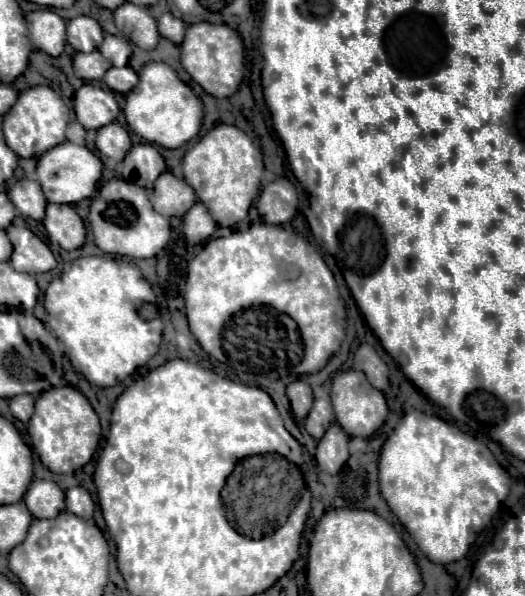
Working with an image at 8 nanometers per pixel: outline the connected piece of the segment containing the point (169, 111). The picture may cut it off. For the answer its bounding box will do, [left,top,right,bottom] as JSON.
[124,62,204,148]

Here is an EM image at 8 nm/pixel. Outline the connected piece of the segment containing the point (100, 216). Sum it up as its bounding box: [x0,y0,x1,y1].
[88,178,170,258]

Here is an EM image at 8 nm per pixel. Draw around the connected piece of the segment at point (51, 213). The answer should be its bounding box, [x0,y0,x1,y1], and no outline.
[44,204,86,250]

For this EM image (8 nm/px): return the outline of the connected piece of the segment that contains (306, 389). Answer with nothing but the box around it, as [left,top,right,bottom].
[286,380,314,420]

